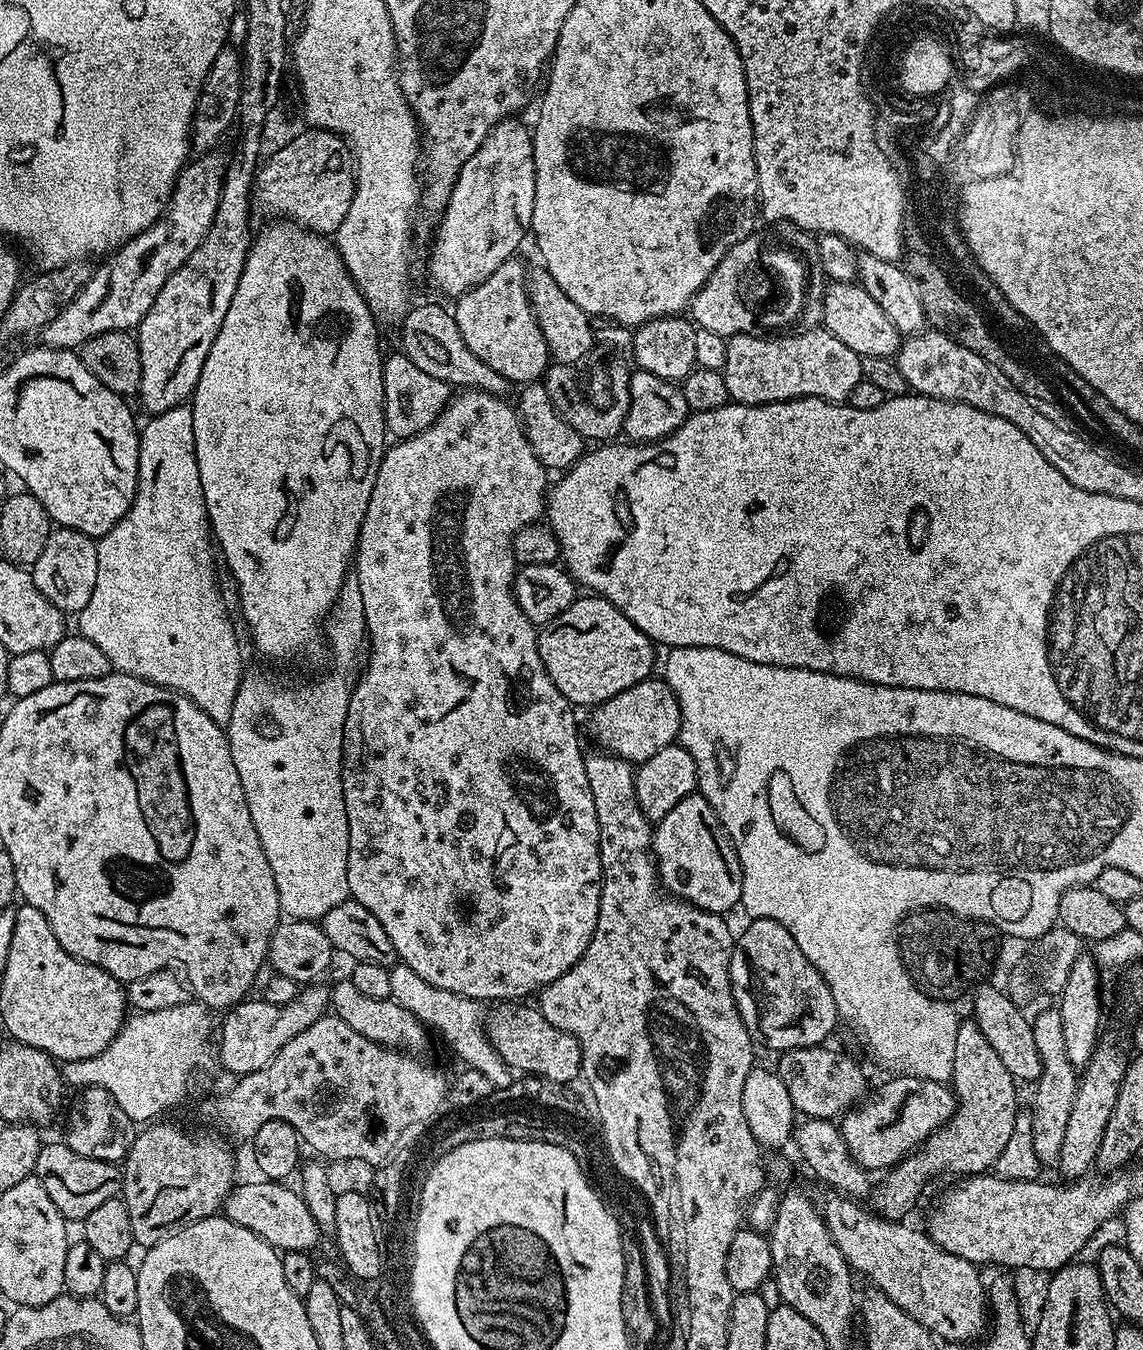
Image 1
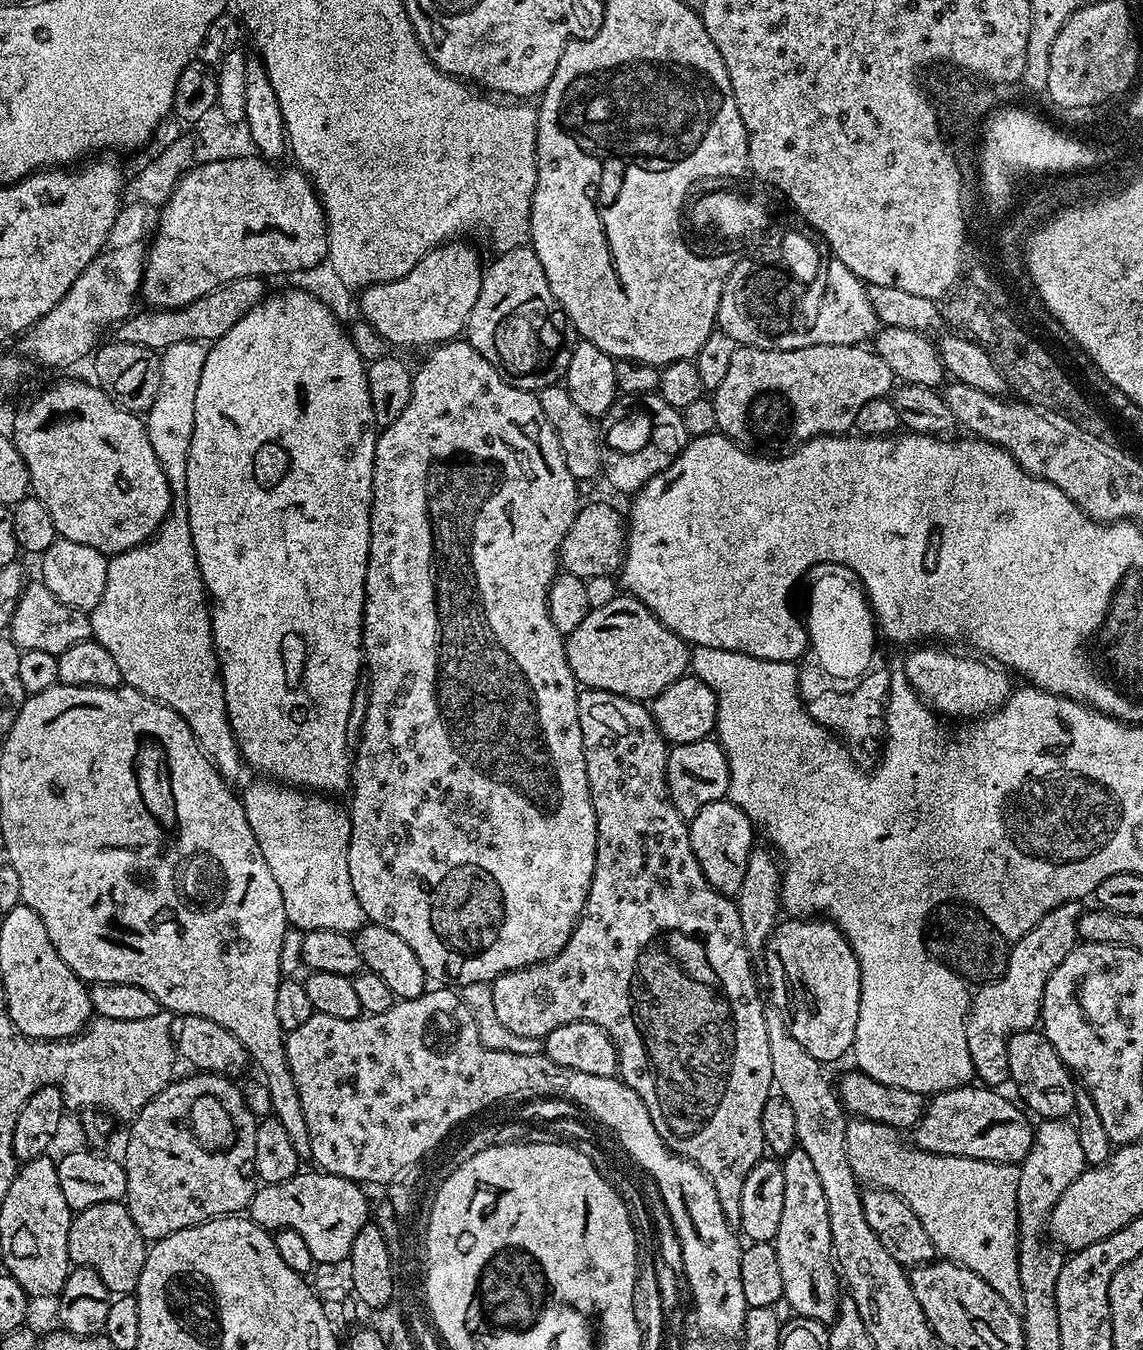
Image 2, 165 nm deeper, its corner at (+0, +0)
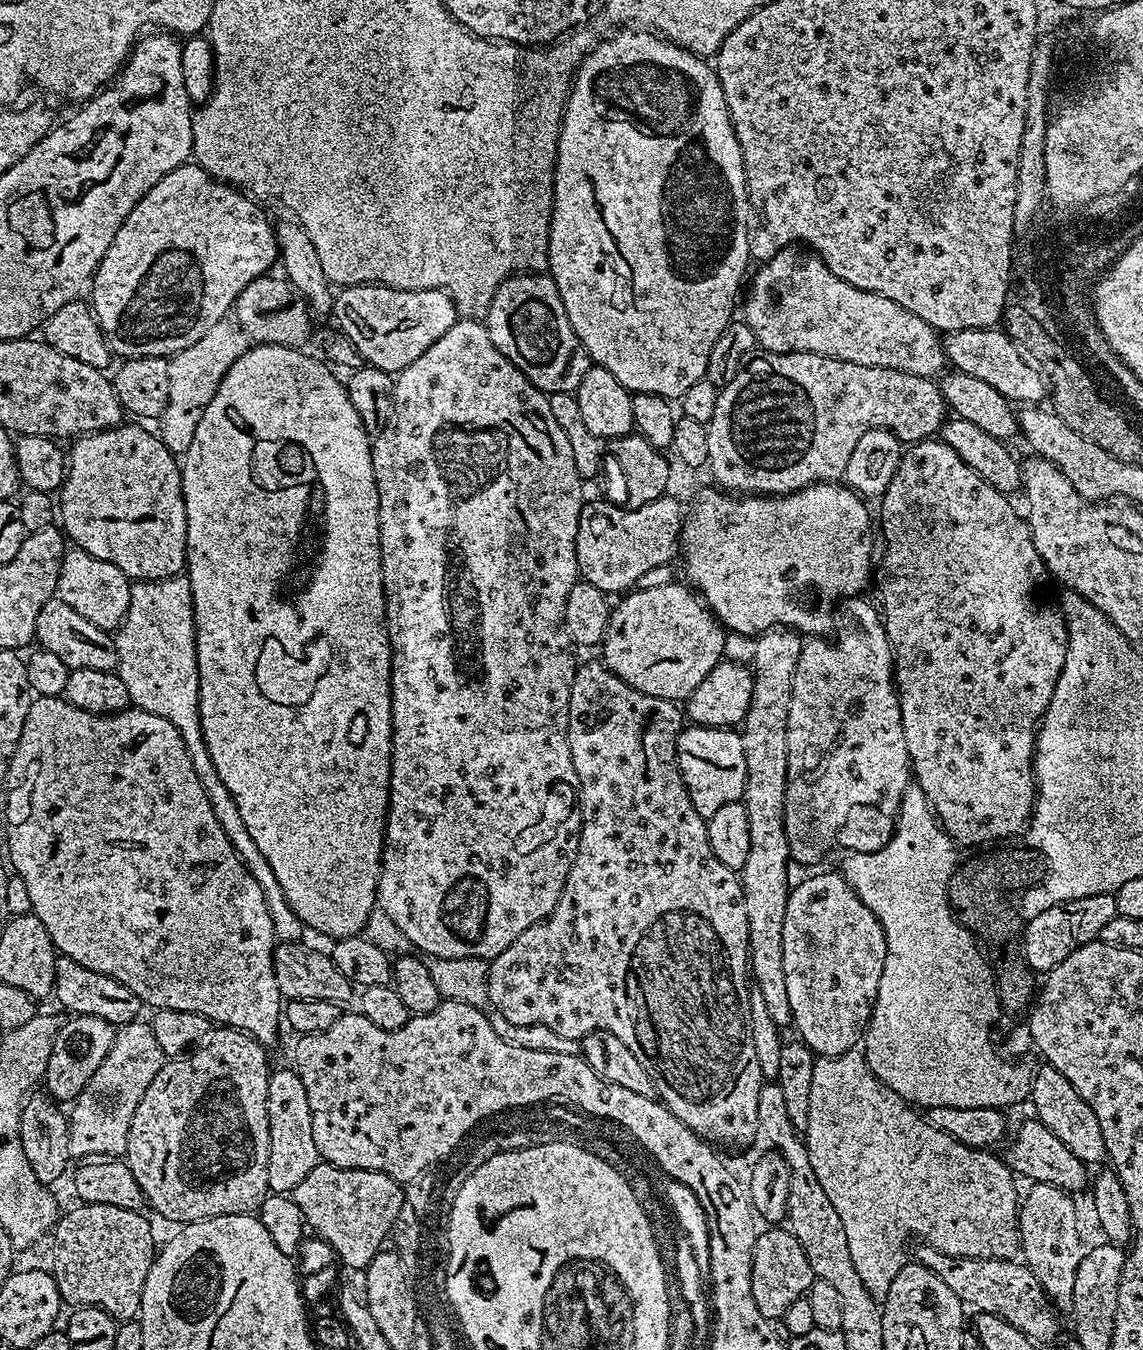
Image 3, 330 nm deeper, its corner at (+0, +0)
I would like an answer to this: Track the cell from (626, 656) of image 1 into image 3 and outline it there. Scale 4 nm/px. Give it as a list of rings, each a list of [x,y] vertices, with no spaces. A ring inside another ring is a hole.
[[[679,583],[652,584],[649,588],[640,586],[629,591],[621,599],[625,600],[609,611],[606,634],[602,641],[602,663],[618,678],[622,678],[624,684],[642,694],[673,702],[687,701],[691,692],[702,686],[702,678],[706,678],[706,674],[710,674],[710,670],[714,670],[723,657],[726,635],[720,621],[712,615],[711,608],[687,583]]]

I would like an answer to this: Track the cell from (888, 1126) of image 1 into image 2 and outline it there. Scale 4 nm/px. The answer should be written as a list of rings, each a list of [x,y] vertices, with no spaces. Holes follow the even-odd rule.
[[[956,1084],[929,1099],[924,1117],[914,1129],[915,1147],[943,1156],[1019,1165],[1026,1158],[1034,1139],[1033,1121],[1027,1120],[1029,1117],[1019,1103],[1016,1105],[998,1093],[1001,1091],[981,1084],[973,1085]]]

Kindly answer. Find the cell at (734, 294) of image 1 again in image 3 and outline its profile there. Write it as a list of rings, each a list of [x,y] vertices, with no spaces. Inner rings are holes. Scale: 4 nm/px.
[[[781,250],[751,273],[742,300],[742,319],[754,330],[756,343],[763,351],[813,352],[929,378],[945,371],[944,346],[937,329],[922,322],[918,314],[898,306],[898,302],[890,302],[890,298],[864,292],[850,282],[836,284],[820,268],[820,257],[809,257],[805,264],[799,264],[792,250]]]

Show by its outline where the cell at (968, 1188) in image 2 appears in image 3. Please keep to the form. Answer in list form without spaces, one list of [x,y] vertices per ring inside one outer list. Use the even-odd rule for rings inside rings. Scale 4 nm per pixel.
[[[853,1050],[844,1052],[841,1056],[825,1056],[815,1061],[810,1083],[810,1108],[806,1133],[810,1166],[814,1166],[814,1174],[818,1174],[818,1182],[822,1182],[822,1190],[826,1190],[826,1198],[830,1198],[834,1210],[838,1210],[838,1218],[842,1218],[842,1230],[846,1230],[846,1246],[850,1248],[850,1262],[854,1264],[854,1270],[858,1272],[862,1286],[877,1302],[883,1301],[890,1290],[890,1282],[894,1282],[898,1270],[906,1263],[904,1243],[907,1242],[908,1236],[921,1236],[918,1238],[930,1247],[937,1248],[947,1256],[961,1256],[964,1259],[1011,1260],[1017,1255],[1020,1246],[1020,1233],[1016,1226],[1018,1192],[1016,1196],[1015,1182],[1017,1181],[1014,1179],[1012,1169],[999,1155],[991,1151],[971,1148],[962,1142],[954,1142],[950,1134],[942,1134],[942,1130],[934,1130],[934,1126],[930,1126],[923,1115],[916,1116],[916,1112],[917,1109],[913,1105],[882,1084],[879,1078],[868,1069],[863,1051]]]

